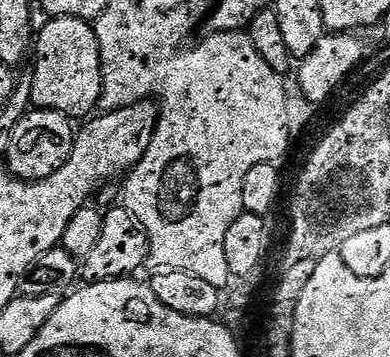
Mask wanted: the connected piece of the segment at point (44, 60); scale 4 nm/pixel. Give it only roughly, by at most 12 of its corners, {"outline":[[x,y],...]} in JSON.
{"outline":[[52,17],[33,41],[32,106],[90,118],[95,26]]}

